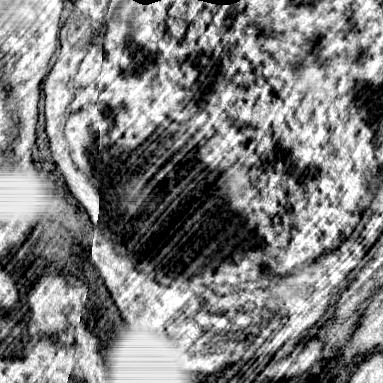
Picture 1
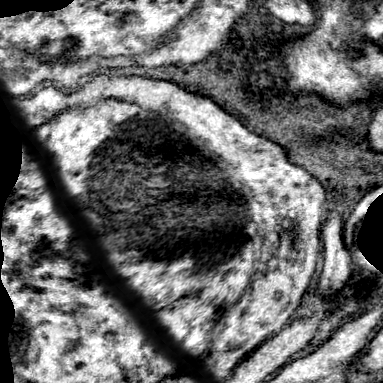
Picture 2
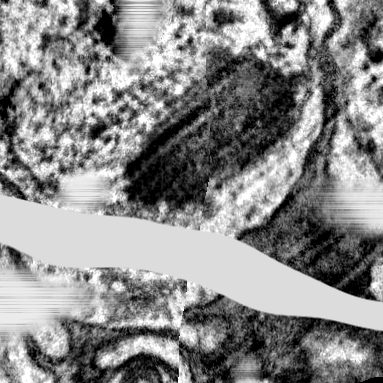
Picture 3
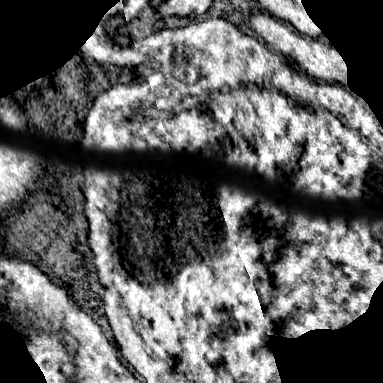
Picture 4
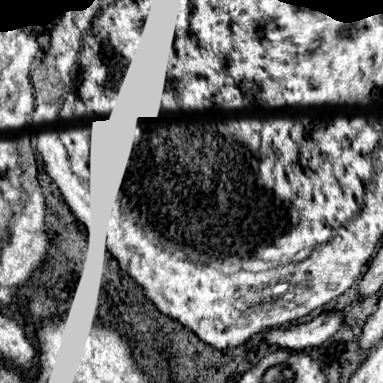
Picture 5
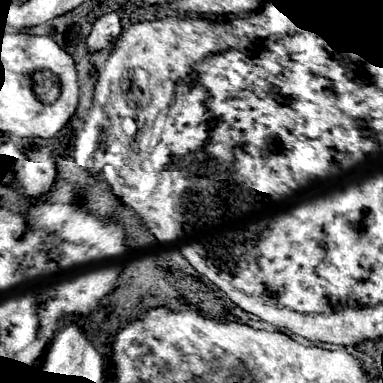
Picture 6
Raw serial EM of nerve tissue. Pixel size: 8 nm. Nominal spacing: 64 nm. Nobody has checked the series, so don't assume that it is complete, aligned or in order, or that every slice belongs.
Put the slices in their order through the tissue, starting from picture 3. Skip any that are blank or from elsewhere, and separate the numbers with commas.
3, 2, 5, 1, 4, 6

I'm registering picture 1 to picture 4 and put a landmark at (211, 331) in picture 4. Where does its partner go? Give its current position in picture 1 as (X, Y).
(132, 80)

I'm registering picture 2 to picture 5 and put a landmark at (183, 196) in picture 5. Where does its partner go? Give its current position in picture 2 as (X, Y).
(175, 176)

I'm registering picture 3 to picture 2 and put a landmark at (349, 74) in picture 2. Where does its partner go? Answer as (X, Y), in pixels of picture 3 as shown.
(313, 357)

